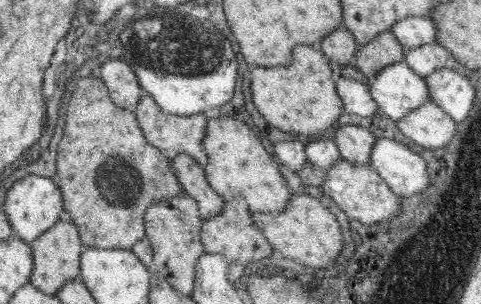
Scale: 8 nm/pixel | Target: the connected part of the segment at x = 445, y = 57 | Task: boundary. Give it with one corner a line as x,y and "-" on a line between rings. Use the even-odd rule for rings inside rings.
438,42
405,49
402,58
415,73
423,78
437,69
450,67
454,63
453,55

